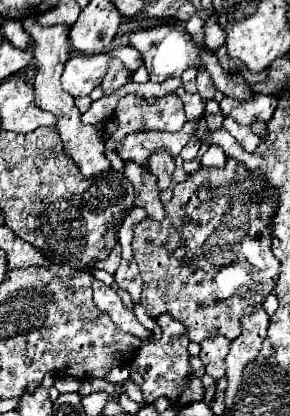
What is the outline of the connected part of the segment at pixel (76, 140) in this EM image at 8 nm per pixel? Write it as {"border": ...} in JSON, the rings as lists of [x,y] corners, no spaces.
{"border":[[[23,20],[23,28],[29,32],[31,36],[31,50],[33,50],[33,66],[35,66],[35,78],[33,78],[33,86],[35,86],[35,100],[37,104],[47,110],[53,112],[57,116],[57,124],[55,128],[59,130],[59,136],[63,140],[65,152],[75,160],[75,164],[81,168],[83,176],[95,176],[101,172],[109,170],[109,160],[105,158],[105,144],[99,140],[95,126],[87,126],[81,122],[81,112],[77,110],[73,96],[69,92],[63,90],[59,78],[61,72],[65,68],[65,62],[71,58],[71,46],[69,46],[69,26],[61,24],[61,26],[51,26],[45,28],[41,24],[37,24],[35,20]]]}

